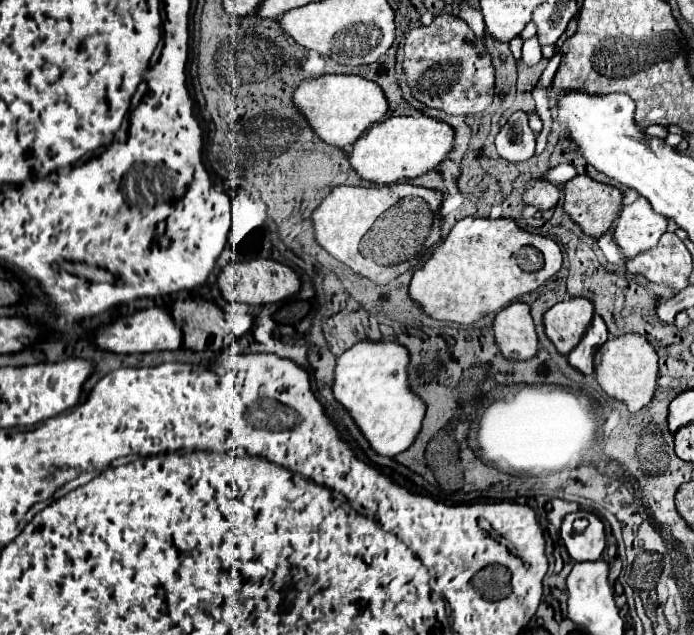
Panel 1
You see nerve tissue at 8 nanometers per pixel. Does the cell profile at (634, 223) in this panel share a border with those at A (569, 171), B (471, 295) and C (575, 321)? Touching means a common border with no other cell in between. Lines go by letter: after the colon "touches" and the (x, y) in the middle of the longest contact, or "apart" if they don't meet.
A: apart
B: apart
C: apart

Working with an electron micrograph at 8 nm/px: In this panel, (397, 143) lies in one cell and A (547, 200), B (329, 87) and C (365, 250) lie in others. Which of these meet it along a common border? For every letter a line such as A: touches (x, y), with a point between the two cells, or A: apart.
A: apart
B: touches (366, 131)
C: touches (387, 183)

